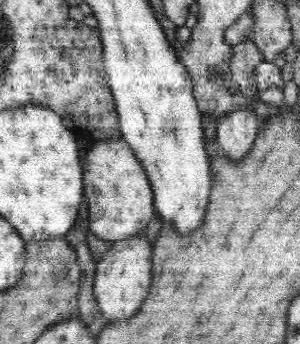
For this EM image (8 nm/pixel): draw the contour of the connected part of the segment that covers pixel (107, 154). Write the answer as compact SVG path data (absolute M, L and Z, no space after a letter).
M123 138L97 141L88 150L82 167L91 236L120 241L143 232L155 213L155 195L131 146Z

